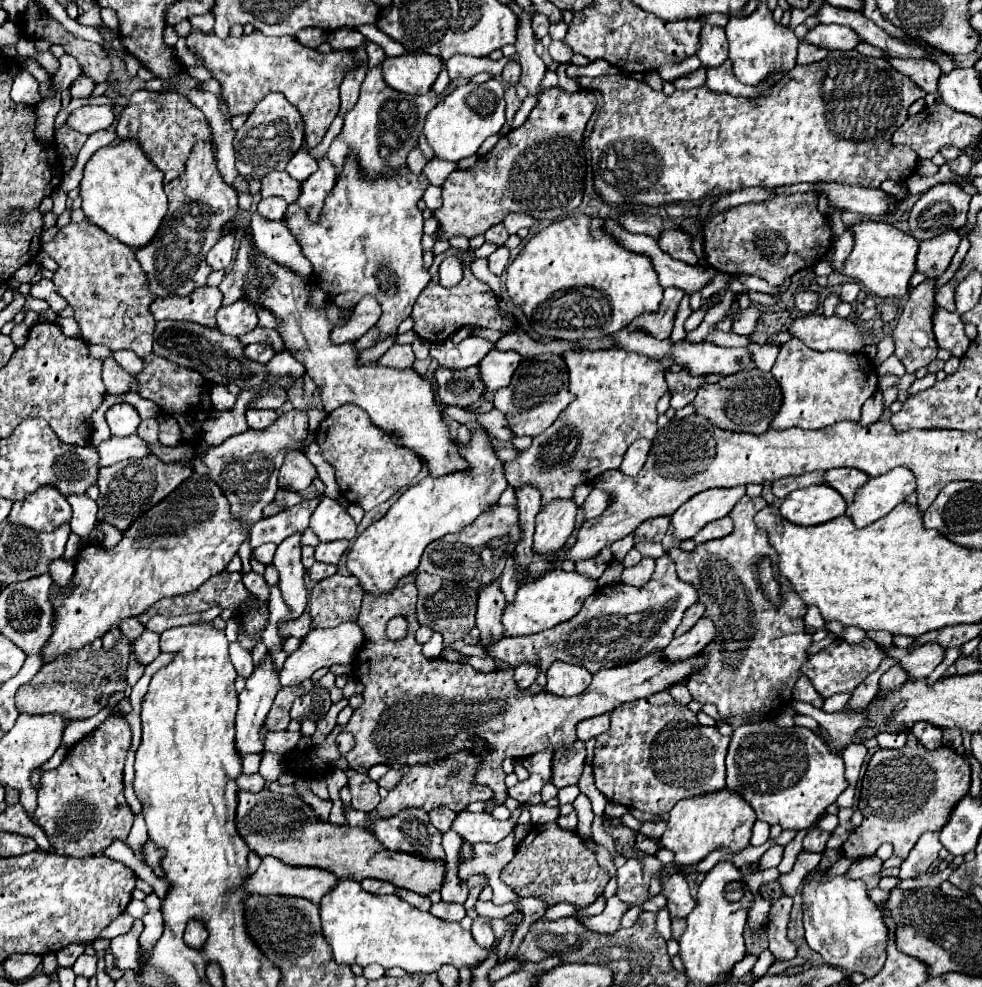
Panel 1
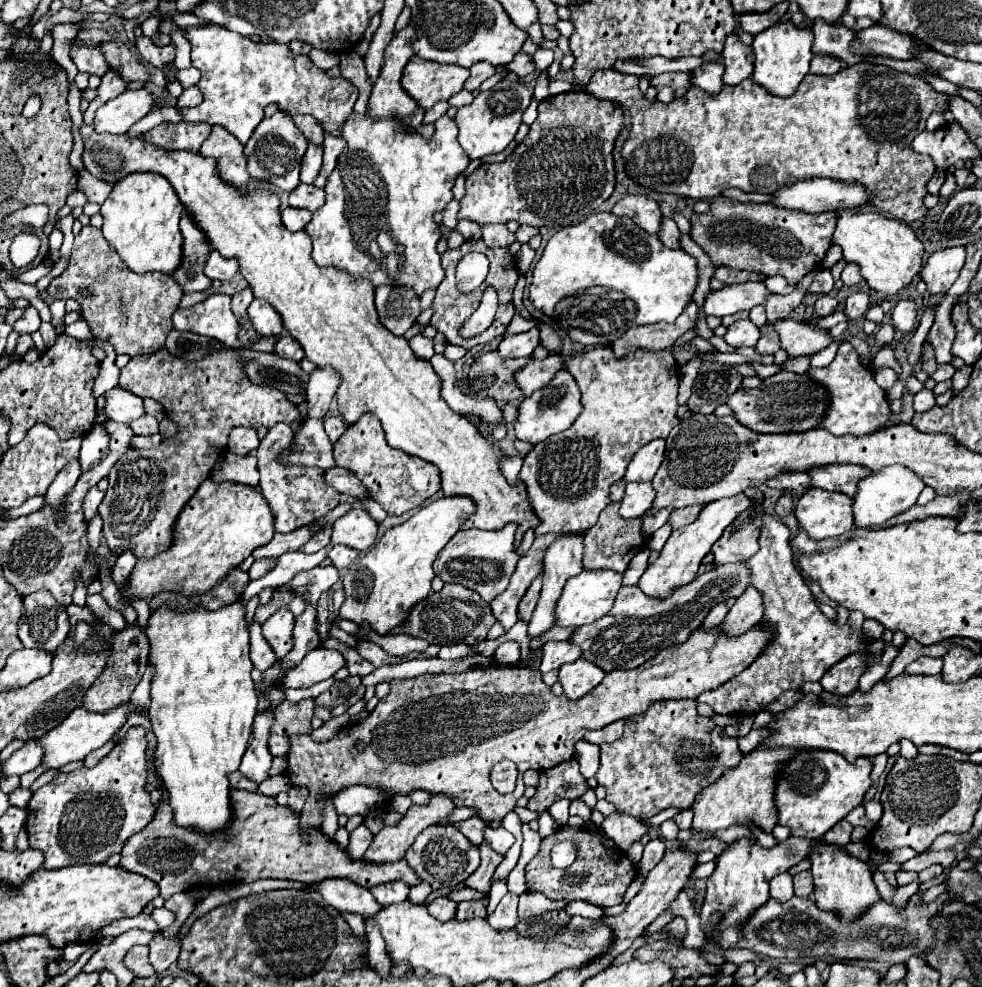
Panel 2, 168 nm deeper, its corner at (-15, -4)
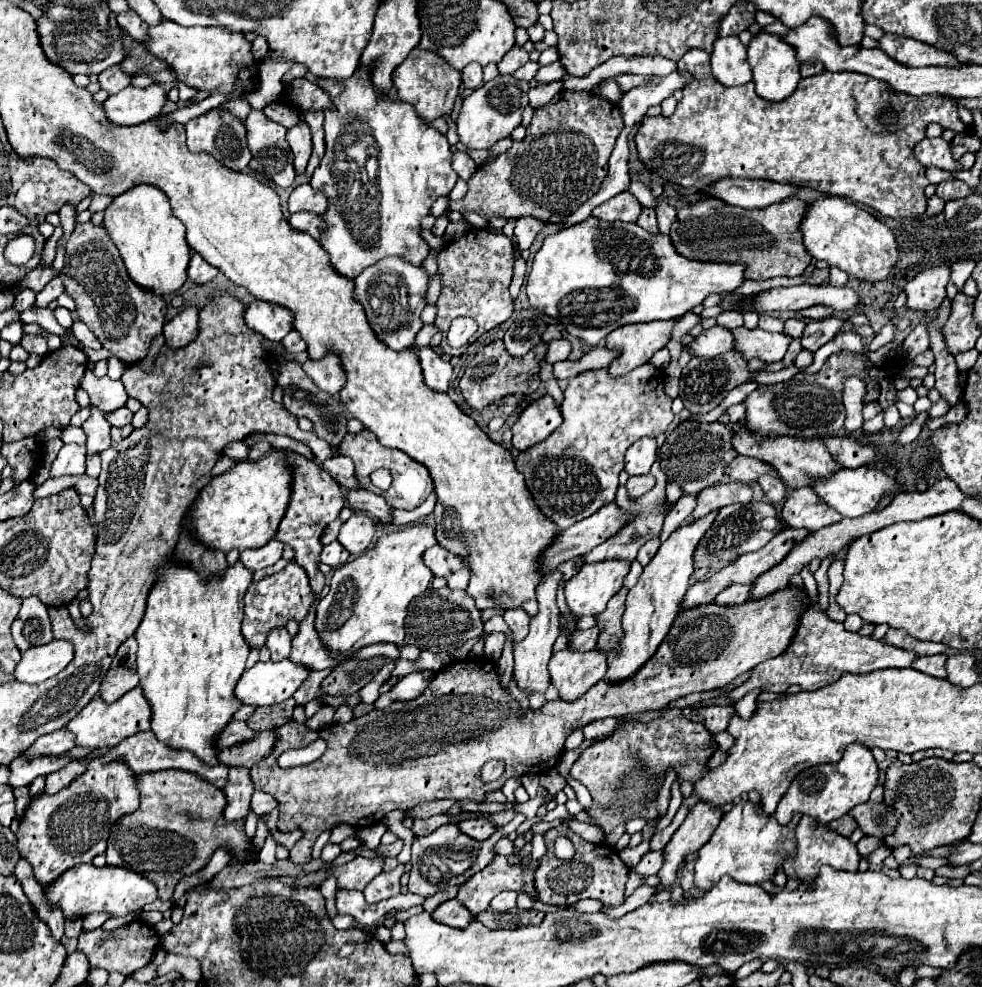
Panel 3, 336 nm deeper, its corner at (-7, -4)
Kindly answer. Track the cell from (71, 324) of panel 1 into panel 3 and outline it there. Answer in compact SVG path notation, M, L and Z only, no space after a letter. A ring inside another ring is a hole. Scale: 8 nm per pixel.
M30 307L20 313L20 320L26 324L38 324L44 330L60 337L64 336L67 331L67 329L63 328L57 323L57 320L53 314L53 310L48 307Z

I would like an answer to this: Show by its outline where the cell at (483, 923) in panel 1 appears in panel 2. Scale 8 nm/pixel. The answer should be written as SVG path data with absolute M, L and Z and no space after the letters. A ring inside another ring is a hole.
M507 894L499 906L495 908L495 912L491 916L487 916L487 922L491 924L491 928L503 932L503 930L513 930L517 924L517 896L515 894Z

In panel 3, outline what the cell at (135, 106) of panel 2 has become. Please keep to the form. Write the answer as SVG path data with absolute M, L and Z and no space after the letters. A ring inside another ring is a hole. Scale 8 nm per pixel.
M151 84L147 88L129 86L119 94L109 96L103 104L107 118L119 126L133 126L147 120L153 120L161 114L167 102L167 94L159 84Z

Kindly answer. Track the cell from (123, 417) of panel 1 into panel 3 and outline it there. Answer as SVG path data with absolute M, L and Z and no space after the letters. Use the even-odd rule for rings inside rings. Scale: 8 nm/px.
M85 370L85 376L81 378L81 388L91 396L91 404L97 406L101 412L113 412L115 408L125 406L127 392L121 382L113 382L109 376L97 378L93 370Z

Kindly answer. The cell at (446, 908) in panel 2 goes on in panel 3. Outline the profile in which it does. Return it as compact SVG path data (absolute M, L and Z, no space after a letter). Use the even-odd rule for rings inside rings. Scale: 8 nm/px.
M455 898L437 906L437 910L431 916L435 922L441 922L441 924L447 924L453 928L467 928L471 924L471 920L475 920L473 914Z

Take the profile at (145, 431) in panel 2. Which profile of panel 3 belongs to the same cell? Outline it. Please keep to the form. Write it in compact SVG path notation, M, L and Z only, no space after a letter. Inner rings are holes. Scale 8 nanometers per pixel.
M117 408L115 412L109 412L109 414L105 414L107 416L107 420L109 420L109 424L111 426L125 426L125 424L131 424L131 418L133 418L133 412L129 410L129 408Z

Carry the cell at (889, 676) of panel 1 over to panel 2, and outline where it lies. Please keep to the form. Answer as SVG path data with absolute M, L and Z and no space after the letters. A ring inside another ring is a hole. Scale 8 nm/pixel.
M921 656L915 662L911 662L905 672L907 674L939 674L943 666L941 658L929 658L929 656Z

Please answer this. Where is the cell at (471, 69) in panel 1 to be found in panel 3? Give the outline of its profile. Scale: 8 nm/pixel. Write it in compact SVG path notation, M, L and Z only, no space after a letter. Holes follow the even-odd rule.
M471 62L463 68L461 76L463 76L463 88L471 88L471 90L479 88L483 84L483 66Z

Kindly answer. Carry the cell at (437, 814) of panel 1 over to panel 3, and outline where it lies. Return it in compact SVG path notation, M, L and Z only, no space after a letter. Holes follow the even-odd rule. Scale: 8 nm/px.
M469 818L469 820L463 820L461 824L459 824L459 828L467 834L467 836L471 836L471 838L475 838L475 840L487 840L487 838L491 838L495 832L497 832L497 828L495 828L495 824L491 824L489 820L485 820L485 818Z

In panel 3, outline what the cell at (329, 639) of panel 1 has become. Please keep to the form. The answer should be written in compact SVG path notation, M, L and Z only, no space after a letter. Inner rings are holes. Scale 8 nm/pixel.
M291 660L257 662L239 678L235 686L235 698L243 706L279 704L291 698L307 676L307 668L291 664Z

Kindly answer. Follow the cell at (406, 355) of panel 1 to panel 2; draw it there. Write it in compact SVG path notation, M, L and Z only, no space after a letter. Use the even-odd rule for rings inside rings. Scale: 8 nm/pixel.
M421 334L413 336L413 338L409 340L409 346L411 346L411 350L415 352L415 356L417 356L417 358L423 358L423 360L429 360L429 358L435 354L435 352L433 352L433 340L429 340L429 338L421 336Z

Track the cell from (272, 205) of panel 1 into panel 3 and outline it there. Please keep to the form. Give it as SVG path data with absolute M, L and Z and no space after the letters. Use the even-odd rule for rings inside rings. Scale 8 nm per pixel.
M299 212L299 214L291 214L289 216L289 224L295 228L295 230L301 230L301 232L307 232L309 236L313 236L315 240L321 240L323 232L325 232L325 222L311 214L311 212Z

